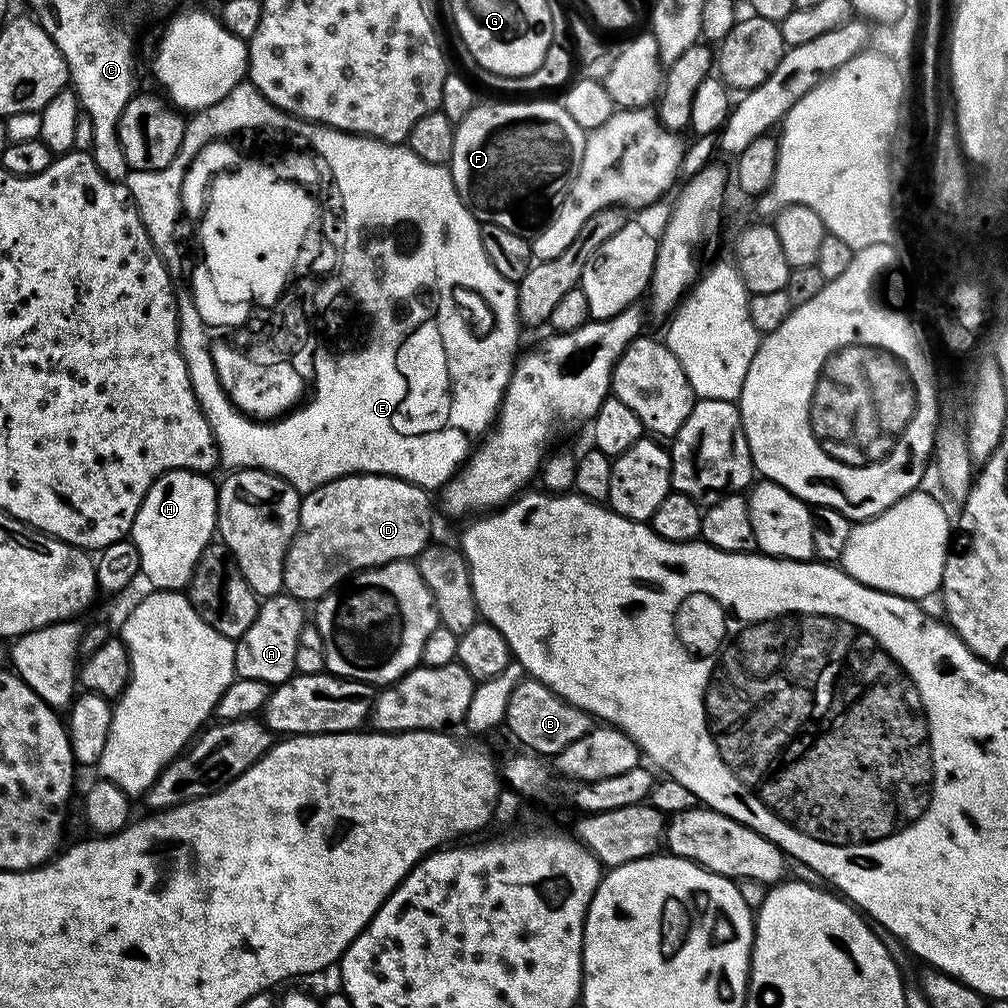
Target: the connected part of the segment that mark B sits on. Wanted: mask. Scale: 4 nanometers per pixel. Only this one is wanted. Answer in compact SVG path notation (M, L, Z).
M531 678L522 679L514 688L507 706L506 726L533 753L540 756L559 755L562 749L572 745L591 731L592 720L576 705L568 704L543 683Z

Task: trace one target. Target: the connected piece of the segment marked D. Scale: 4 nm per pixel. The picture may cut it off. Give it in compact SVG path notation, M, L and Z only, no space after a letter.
M357 474L355 476L343 476L337 480L326 482L322 486L318 486L313 492L303 493L300 501L300 521L298 522L298 530L296 537L292 540L292 545L288 547L288 553L284 559L284 587L283 591L289 596L293 596L295 600L301 602L319 602L322 597L333 588L344 583L353 574L365 571L369 568L376 568L379 564L389 564L395 560L412 560L420 555L423 548L428 547L432 536L432 508L434 512L434 500L432 500L427 491L418 486L414 486L405 480L399 480L393 476L374 476L371 474Z

